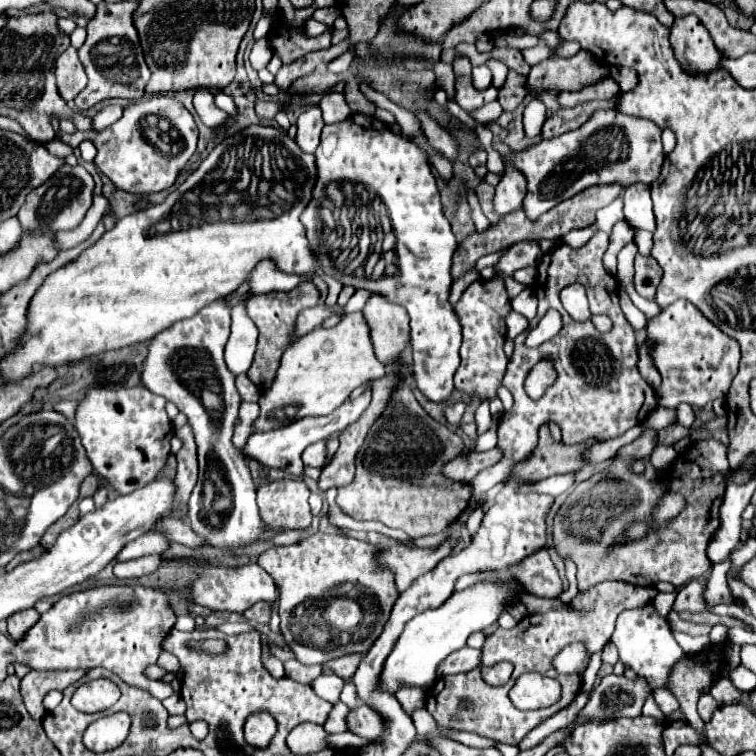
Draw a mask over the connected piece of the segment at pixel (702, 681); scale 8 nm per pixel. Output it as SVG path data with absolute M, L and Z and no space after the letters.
M713 643L709 649L697 653L697 655L683 655L671 669L671 675L669 675L669 691L675 695L675 699L679 701L679 705L683 707L683 713L689 721L689 725L697 731L699 739L705 737L705 723L699 719L697 715L697 699L703 691L707 691L715 681L721 679L721 673L723 673L723 667L727 663L727 657L725 657L725 643Z

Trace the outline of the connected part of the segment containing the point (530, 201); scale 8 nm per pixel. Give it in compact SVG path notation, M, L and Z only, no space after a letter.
M595 109L587 123L579 129L563 133L553 139L543 139L527 151L507 157L507 163L515 165L527 177L527 195L523 199L523 211L527 219L539 219L545 211L553 209L561 201L577 195L589 185L621 183L623 187L643 181L651 185L663 165L661 129L649 119L635 119L615 109Z

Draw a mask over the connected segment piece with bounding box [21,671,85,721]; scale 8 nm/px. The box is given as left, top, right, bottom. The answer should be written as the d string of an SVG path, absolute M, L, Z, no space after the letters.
M29 671L21 679L21 695L29 715L41 721L45 715L43 697L53 689L63 691L71 683L79 681L83 675L85 671Z

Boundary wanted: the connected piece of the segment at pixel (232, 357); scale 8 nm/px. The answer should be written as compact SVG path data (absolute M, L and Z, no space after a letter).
M241 299L233 307L231 337L225 345L225 363L235 375L245 373L251 367L255 343L257 343L257 327L251 321L251 317L247 315L245 303L247 303L247 299Z

